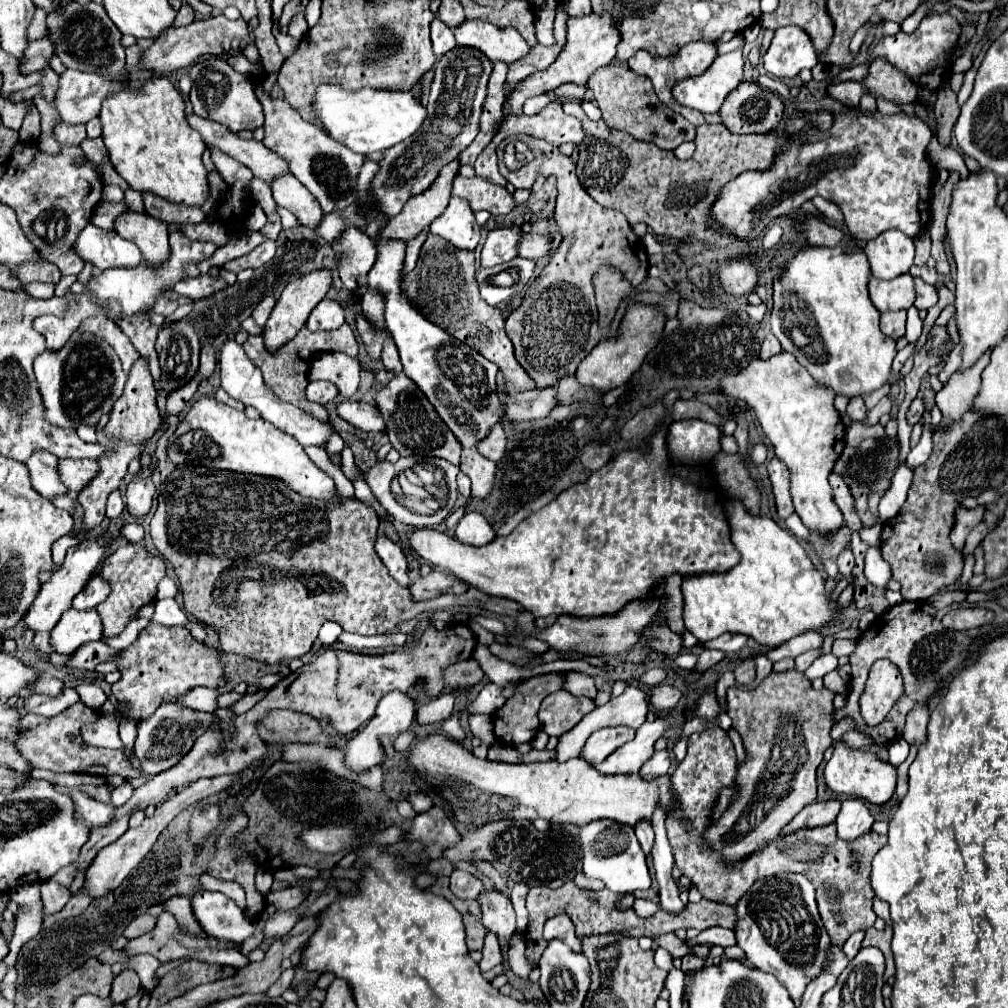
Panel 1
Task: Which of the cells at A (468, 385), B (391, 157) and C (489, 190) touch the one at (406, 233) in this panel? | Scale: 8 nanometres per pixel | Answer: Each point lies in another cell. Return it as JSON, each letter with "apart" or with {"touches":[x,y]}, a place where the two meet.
{"A":{"touches":[389,237]},"B":{"touches":[425,189]},"C":{"touches":[451,185]}}

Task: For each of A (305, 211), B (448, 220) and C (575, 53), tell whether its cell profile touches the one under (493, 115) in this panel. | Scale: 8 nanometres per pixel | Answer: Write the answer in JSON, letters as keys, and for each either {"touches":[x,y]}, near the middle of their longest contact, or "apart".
{"A":"apart","B":"apart","C":{"touches":[503,105]}}

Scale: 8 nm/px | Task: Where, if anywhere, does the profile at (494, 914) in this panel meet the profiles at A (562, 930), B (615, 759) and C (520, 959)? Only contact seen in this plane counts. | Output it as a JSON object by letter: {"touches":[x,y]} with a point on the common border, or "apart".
{"A":"apart","B":"apart","C":{"touches":[508,951]}}

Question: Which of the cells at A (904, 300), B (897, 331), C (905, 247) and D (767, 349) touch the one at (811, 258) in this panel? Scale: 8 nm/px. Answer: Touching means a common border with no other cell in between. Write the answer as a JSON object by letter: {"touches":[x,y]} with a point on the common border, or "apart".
{"A":{"touches":[869,295]},"B":{"touches":[882,330]},"C":{"touches":[866,259]},"D":{"touches":[778,340]}}

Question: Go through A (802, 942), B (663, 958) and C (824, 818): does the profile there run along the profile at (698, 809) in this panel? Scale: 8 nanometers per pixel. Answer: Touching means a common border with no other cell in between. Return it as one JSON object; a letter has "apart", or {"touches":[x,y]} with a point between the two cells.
{"A":{"touches":[810,883]},"B":"apart","C":{"touches":[806,828]}}

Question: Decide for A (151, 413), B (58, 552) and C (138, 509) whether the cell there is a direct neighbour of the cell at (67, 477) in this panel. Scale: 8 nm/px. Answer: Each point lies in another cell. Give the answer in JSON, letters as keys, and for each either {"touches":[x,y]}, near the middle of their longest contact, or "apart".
{"A":{"touches":[91,479]},"B":"apart","C":"apart"}

